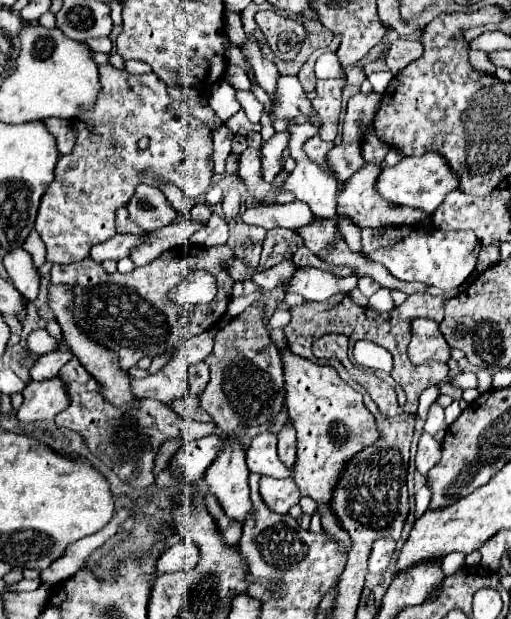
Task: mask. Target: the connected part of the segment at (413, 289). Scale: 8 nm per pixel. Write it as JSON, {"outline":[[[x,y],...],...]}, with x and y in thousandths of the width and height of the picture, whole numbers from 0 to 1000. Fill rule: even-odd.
{"outline":[[[618,354],[611,363],[587,370],[583,380],[595,386],[595,396],[599,396],[618,415],[626,415],[626,418],[630,418],[634,425],[642,425],[642,428],[654,428],[654,431],[685,431],[685,435],[697,438],[701,447],[720,444],[720,447],[728,447],[732,454],[740,454],[748,464],[779,467],[779,470],[798,473],[798,477],[806,477],[806,473],[834,473],[834,467],[838,467],[838,460],[830,460],[830,457],[779,454],[775,447],[767,447],[767,444],[759,441],[759,435],[751,435],[751,428],[724,422],[724,418],[720,418],[712,409],[705,409],[705,405],[685,405],[681,396],[677,396],[677,386],[665,383],[665,376],[661,376],[661,360],[658,360],[658,354],[650,354],[650,357],[626,357],[626,354]]]}

